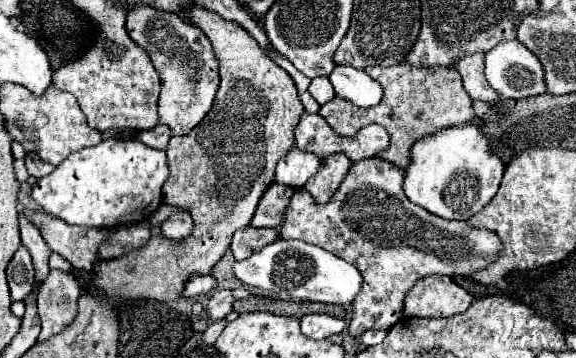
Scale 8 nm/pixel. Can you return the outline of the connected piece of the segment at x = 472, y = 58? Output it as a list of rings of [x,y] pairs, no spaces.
[[[481,52],[457,58],[453,62],[453,70],[457,70],[461,74],[465,92],[473,98],[473,100],[483,100],[483,102],[497,102],[499,96],[497,92],[489,86],[489,82],[485,80],[483,74],[483,56]]]

